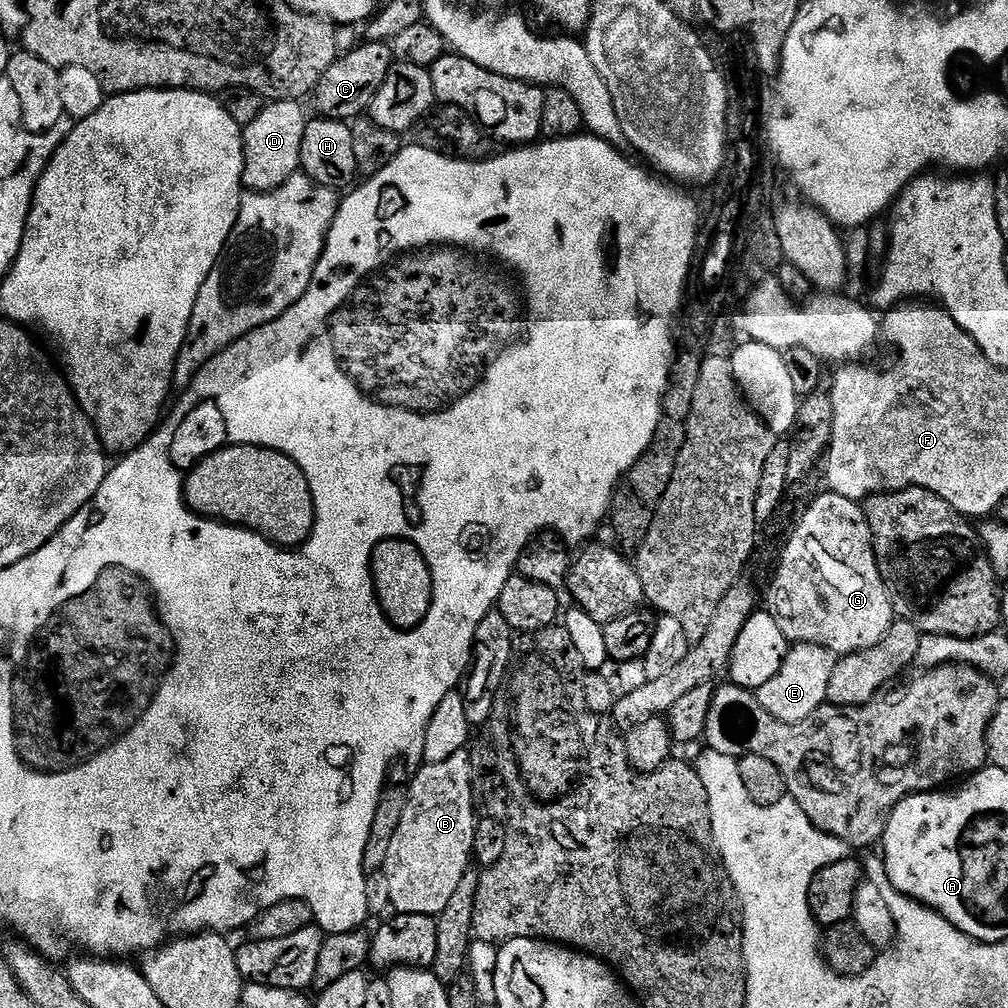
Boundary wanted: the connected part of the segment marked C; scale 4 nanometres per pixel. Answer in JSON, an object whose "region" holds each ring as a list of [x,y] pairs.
{"region":[[[364,42],[361,48],[353,52],[337,55],[336,60],[322,74],[314,93],[316,108],[321,117],[326,120],[343,120],[351,122],[363,117],[372,104],[374,94],[378,94],[378,86],[386,82],[386,74],[390,74],[394,63],[391,43]]]}

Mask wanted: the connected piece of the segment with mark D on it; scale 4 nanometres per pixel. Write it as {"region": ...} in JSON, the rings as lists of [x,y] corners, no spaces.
{"region":[[[273,100],[265,103],[254,122],[243,125],[243,187],[248,192],[269,192],[301,171],[302,134],[306,123],[304,106],[295,100]]]}

